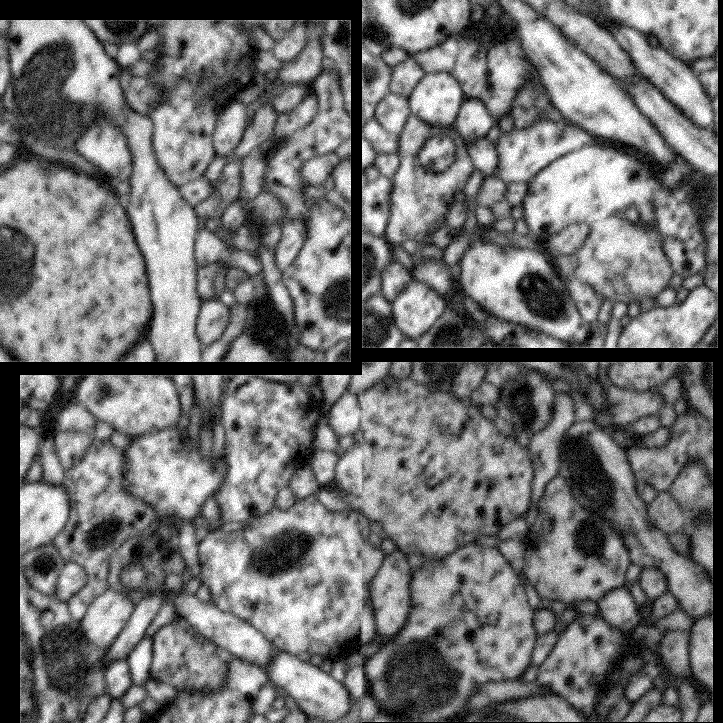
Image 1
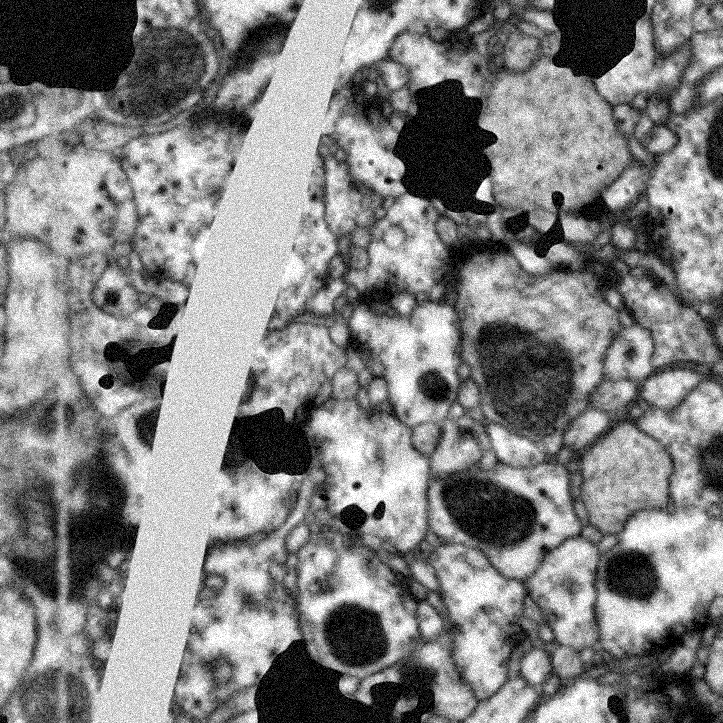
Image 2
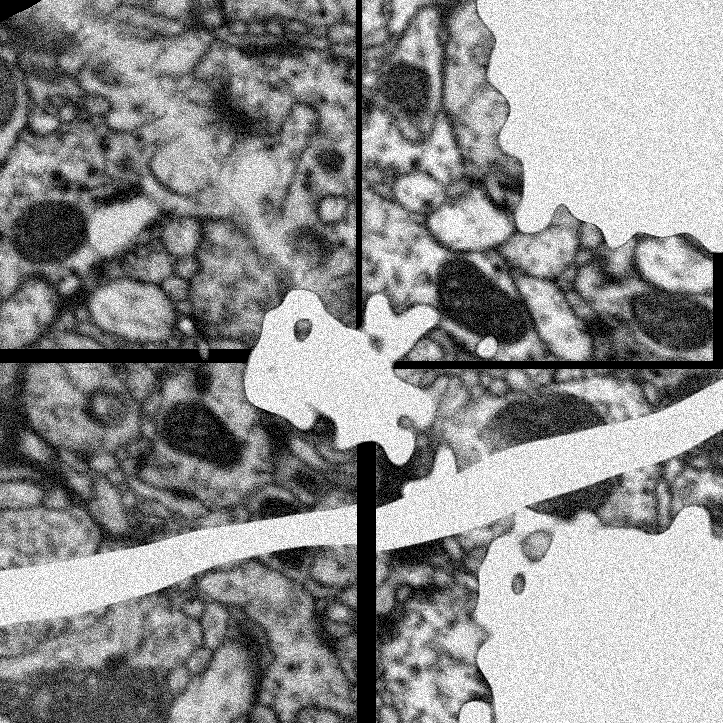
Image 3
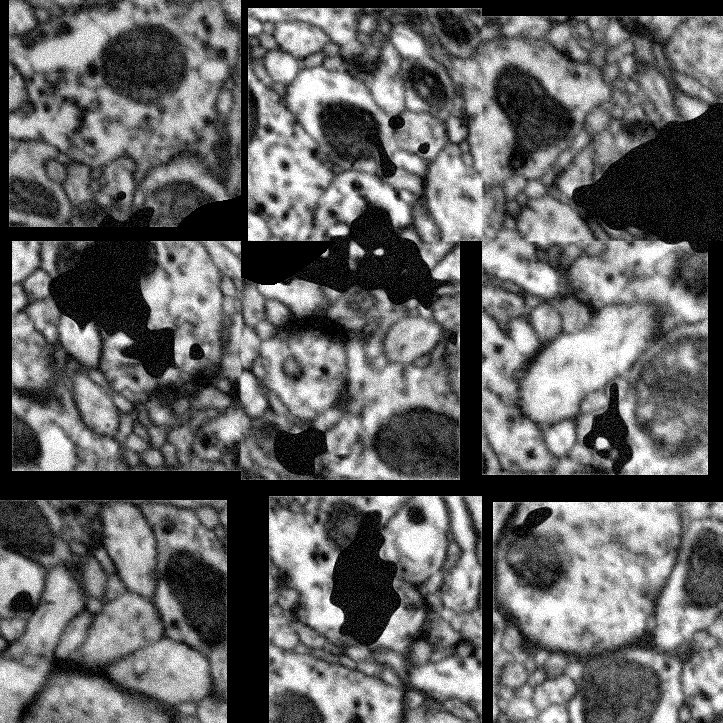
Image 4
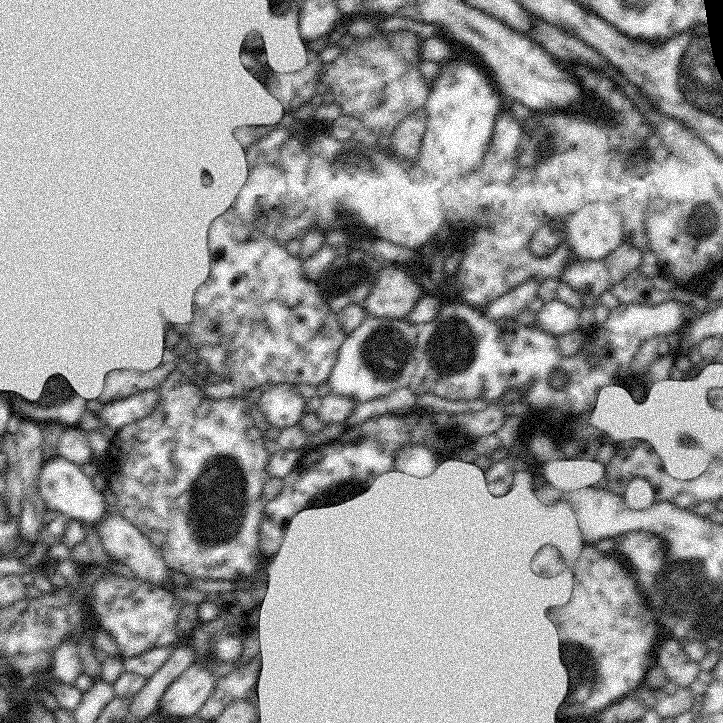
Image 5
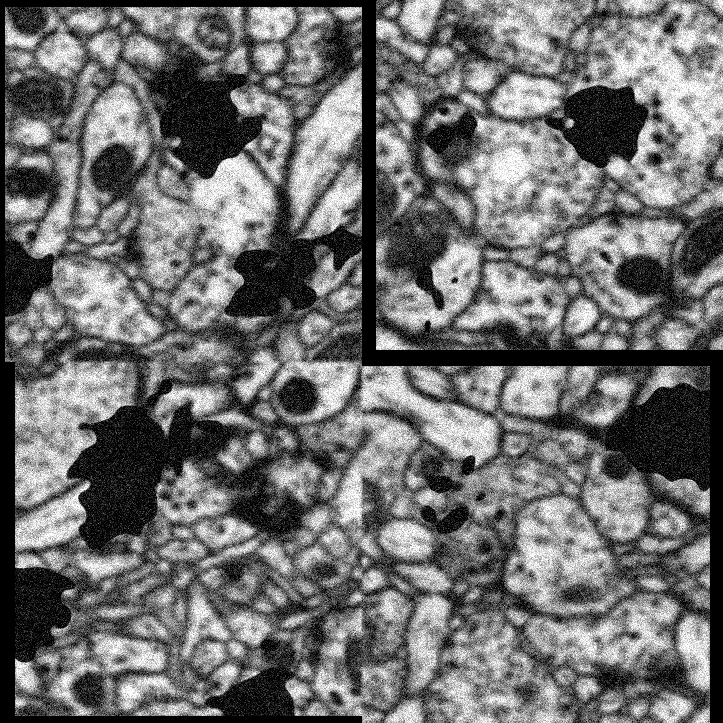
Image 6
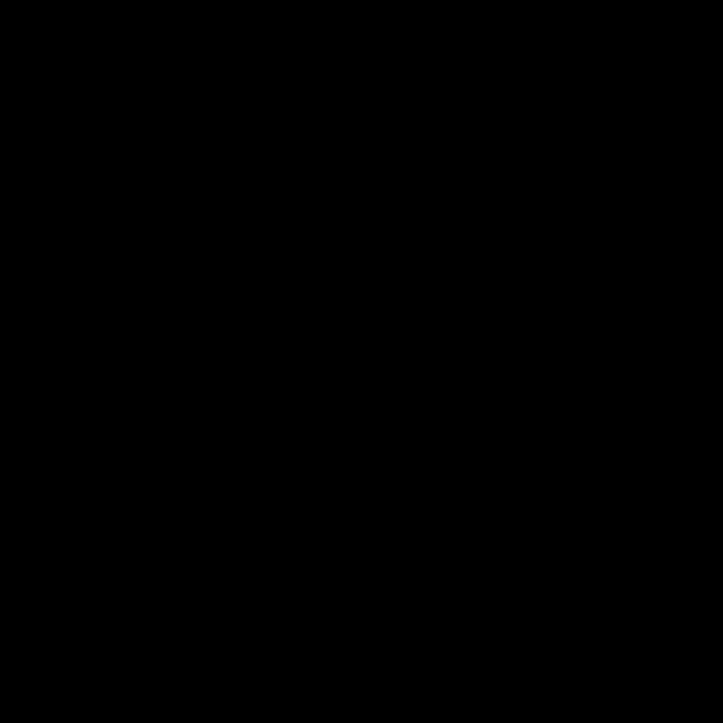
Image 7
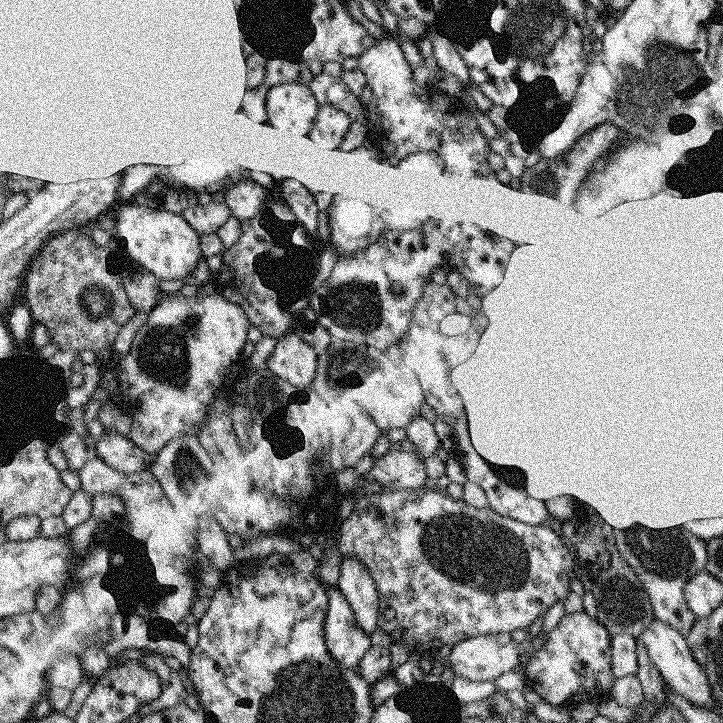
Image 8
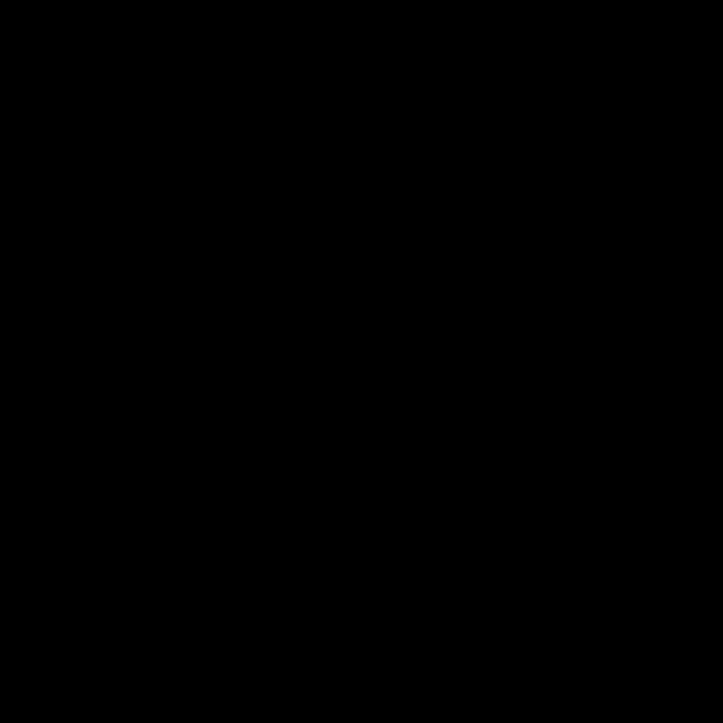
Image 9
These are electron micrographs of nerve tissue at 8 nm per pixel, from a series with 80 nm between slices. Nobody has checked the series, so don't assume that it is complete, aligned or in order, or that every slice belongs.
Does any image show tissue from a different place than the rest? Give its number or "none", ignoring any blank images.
2

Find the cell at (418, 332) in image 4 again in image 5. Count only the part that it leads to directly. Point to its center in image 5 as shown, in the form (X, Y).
(122, 541)

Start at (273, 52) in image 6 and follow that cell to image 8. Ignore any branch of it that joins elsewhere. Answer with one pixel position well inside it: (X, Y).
(247, 198)

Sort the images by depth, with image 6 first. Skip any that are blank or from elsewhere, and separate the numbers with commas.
6, 1, 5, 8, 3, 4

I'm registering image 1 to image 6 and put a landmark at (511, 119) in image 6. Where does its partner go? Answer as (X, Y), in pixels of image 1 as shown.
(411, 613)

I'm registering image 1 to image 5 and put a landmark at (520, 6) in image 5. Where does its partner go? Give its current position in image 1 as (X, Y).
(666, 105)

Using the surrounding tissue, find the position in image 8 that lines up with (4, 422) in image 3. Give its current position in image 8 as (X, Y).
(8, 263)

